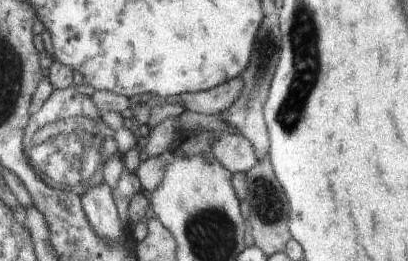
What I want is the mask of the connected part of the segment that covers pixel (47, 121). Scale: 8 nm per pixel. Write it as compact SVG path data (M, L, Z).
M74 84L66 89L55 89L44 105L31 113L24 130L24 137L22 137L22 150L24 155L30 158L35 171L49 185L60 188L62 191L76 192L76 195L82 195L90 187L102 185L105 182L104 162L108 160L108 157L119 153L116 141L110 129L104 124L94 102L90 96L80 93Z

